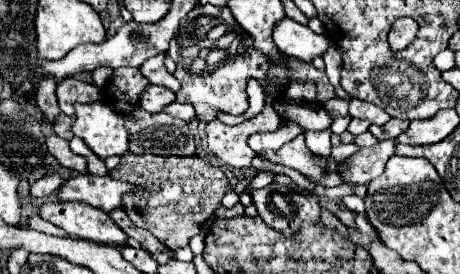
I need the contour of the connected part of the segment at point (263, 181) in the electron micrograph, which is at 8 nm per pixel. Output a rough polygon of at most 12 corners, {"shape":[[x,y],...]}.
{"shape":[[258,172],[246,192],[268,186],[274,180],[272,172]]}

